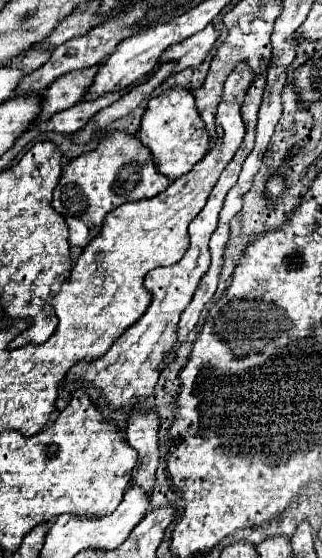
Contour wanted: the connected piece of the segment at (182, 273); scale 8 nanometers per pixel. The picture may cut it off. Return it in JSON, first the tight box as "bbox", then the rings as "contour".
{"bbox":[95,82,265,408],"contour":[[[253,82],[245,102],[243,102],[243,120],[247,124],[247,134],[245,140],[241,144],[241,148],[237,150],[235,160],[223,170],[219,182],[215,184],[205,208],[193,218],[193,222],[189,224],[189,236],[191,236],[191,244],[189,250],[185,252],[185,256],[171,266],[163,266],[163,268],[155,268],[147,274],[145,278],[145,286],[147,290],[153,294],[153,302],[147,308],[147,312],[133,324],[129,326],[115,342],[113,346],[95,360],[95,386],[101,392],[107,392],[107,402],[111,408],[121,408],[121,406],[129,406],[133,404],[133,396],[135,396],[135,404],[143,398],[147,398],[159,378],[161,372],[161,364],[167,358],[167,354],[171,354],[173,344],[177,342],[177,324],[181,318],[181,312],[187,308],[187,304],[191,302],[201,276],[207,272],[209,268],[209,238],[215,232],[217,220],[219,220],[219,210],[223,206],[223,198],[227,194],[227,190],[231,186],[235,186],[237,176],[241,172],[241,164],[243,160],[249,156],[249,152],[253,150],[253,142],[255,142],[255,124],[257,124],[257,112],[259,112],[259,104],[261,104],[261,94],[263,94],[265,82]]]}

